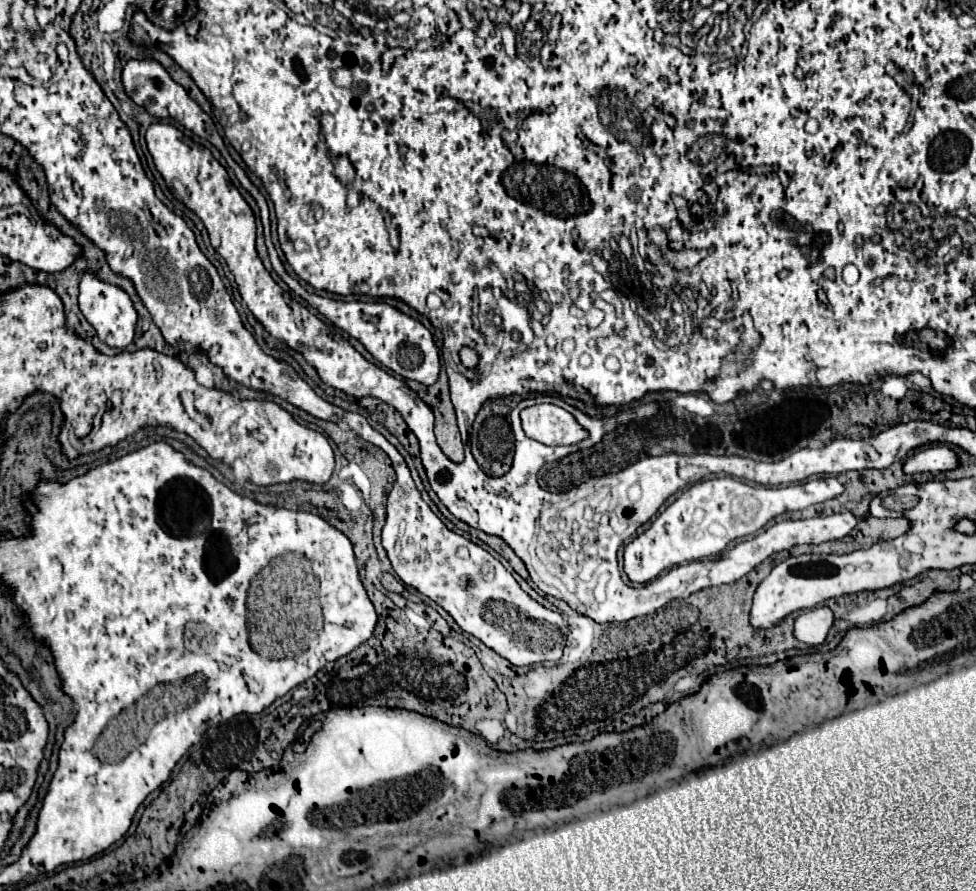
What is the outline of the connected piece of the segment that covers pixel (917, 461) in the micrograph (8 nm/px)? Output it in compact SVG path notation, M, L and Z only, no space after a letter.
M932 446L926 450L916 452L910 456L904 464L904 472L916 474L916 472L940 472L940 470L952 470L958 466L956 454L946 446Z

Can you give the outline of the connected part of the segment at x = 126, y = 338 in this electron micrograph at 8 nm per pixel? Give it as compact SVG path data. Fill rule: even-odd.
M92 272L86 274L86 278L82 278L82 284L80 284L80 310L82 314L86 316L86 320L92 324L92 328L96 330L98 338L112 346L112 348L120 348L124 350L132 338L134 338L134 326L136 326L136 310L132 306L132 300L128 298L128 294L124 290L120 290L118 286L112 286L112 284L106 284L102 280L98 280Z

